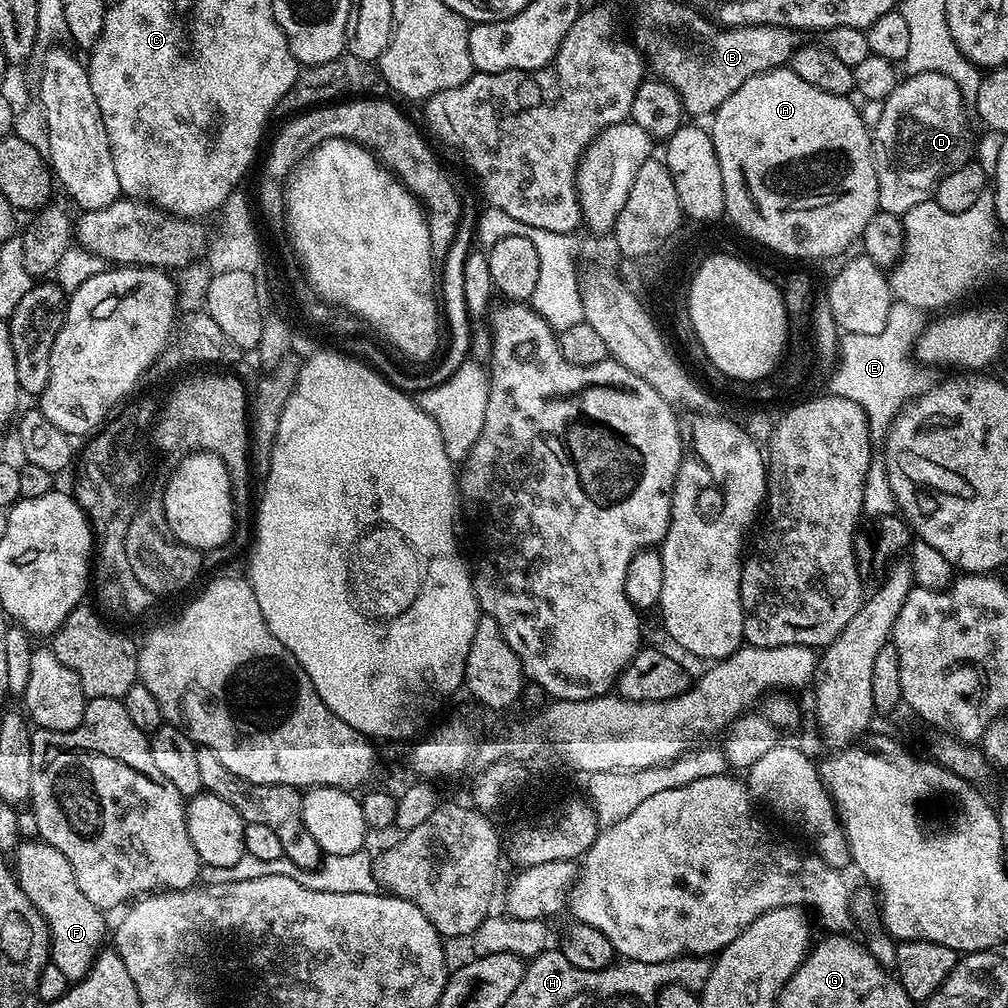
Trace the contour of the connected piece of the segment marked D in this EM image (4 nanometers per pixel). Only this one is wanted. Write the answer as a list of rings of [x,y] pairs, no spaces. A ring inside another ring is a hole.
[[[923,72],[917,76],[901,79],[896,89],[883,101],[880,117],[876,120],[876,128],[871,129],[872,157],[874,158],[874,174],[878,174],[878,202],[880,211],[903,217],[910,206],[918,206],[918,202],[926,202],[936,195],[938,182],[946,178],[958,166],[969,163],[974,152],[974,144],[968,141],[968,116],[964,113],[963,104],[966,98],[958,90],[958,86],[950,79],[937,72]]]

